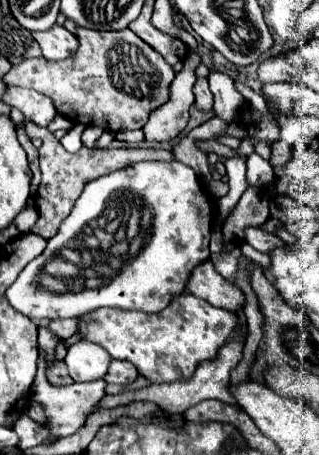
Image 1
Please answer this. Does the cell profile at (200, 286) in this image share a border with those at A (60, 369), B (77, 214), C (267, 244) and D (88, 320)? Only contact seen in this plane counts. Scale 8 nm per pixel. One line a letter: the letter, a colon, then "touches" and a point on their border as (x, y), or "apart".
A: apart
B: touches (191, 271)
C: apart
D: touches (207, 301)

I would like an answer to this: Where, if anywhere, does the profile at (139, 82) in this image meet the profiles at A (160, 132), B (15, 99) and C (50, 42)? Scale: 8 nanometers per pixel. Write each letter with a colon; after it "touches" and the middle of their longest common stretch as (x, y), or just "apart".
A: touches (162, 102)
B: touches (37, 92)
C: touches (68, 56)

